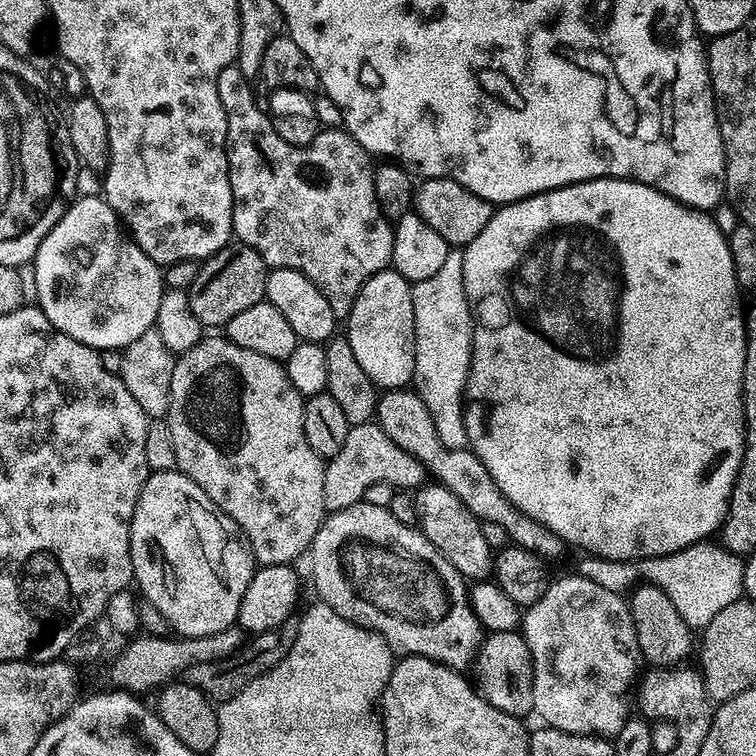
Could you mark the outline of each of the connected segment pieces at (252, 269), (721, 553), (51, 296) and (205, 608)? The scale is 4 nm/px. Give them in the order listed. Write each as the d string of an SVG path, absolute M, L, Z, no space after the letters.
M239 242L228 243L200 264L198 278L194 278L188 288L190 310L194 310L194 318L198 318L205 329L223 329L230 318L234 318L234 314L242 314L242 310L250 310L250 306L265 299L269 271L268 265L262 262L262 258L250 246Z
M710 542L692 544L669 556L655 556L649 560L607 560L601 556L585 555L578 568L579 575L598 582L605 590L627 593L637 583L640 575L643 581L658 586L674 602L674 610L682 614L688 627L703 630L719 612L726 610L730 602L744 596L744 560L726 548Z
M99 195L83 196L68 205L62 218L58 218L50 234L46 234L38 246L34 261L38 282L36 300L46 318L50 318L55 328L70 334L70 338L97 350L122 350L134 342L134 338L139 338L154 327L158 318L158 302L162 302L166 291L164 273L161 265L155 264L128 235L107 200Z
M179 470L152 472L146 478L146 482L142 486L142 494L138 494L138 502L130 526L130 554L132 555L132 575L135 583L137 585L140 583L139 591L142 593L143 599L154 602L154 606L158 606L158 610L162 610L162 618L166 618L169 629L180 638L209 636L233 627L238 618L238 606L242 606L242 594L246 594L246 586L250 586L250 578L256 573L258 567L255 558L252 557L252 548L248 545L248 540L240 533L240 527L225 512L218 510L218 506L214 506L214 502L210 502L210 498L206 498L206 490L202 490L202 486L198 486L190 478L186 478Z

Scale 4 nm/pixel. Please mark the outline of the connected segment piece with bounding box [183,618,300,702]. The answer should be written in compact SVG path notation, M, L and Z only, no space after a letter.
M293 618L276 628L257 632L229 656L218 658L214 662L190 666L190 670L184 672L183 679L206 693L209 700L213 702L223 702L234 698L234 694L238 694L238 690L242 690L242 686L246 686L254 678L258 678L258 674L266 674L266 670L278 666L278 662L282 662L282 658L286 658L290 646L294 646L294 638L298 634L299 625L299 619Z

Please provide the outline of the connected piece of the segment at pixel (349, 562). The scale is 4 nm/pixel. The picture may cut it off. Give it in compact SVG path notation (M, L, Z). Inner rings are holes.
M363 502L346 506L346 510L325 515L318 534L314 534L311 556L312 580L320 595L317 597L342 618L383 636L393 653L401 657L425 656L457 670L464 670L467 664L469 667L473 663L480 648L482 629L472 610L465 577L446 562L419 527L398 522L389 508Z

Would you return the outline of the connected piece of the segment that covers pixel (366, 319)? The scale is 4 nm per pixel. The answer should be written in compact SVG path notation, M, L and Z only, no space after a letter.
M385 270L374 274L358 290L354 306L346 317L346 335L358 358L358 366L376 383L377 389L408 388L414 374L416 327L412 285L402 274Z

